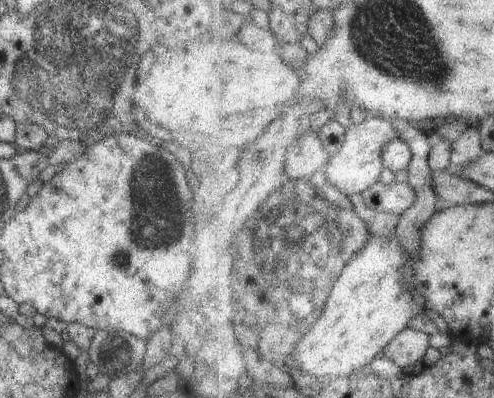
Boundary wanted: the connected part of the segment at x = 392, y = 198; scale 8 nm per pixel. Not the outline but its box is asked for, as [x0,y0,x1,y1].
[362,181,418,215]

